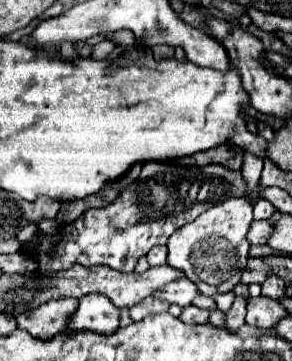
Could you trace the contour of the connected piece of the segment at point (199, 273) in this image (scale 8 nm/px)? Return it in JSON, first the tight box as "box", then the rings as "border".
{"box":[168,195,252,295],"border":[[[248,195],[230,197],[218,203],[196,221],[180,227],[168,239],[168,263],[186,273],[204,295],[228,293],[238,281],[240,271],[246,267],[250,243],[246,241],[248,227],[252,223],[252,201]]]}

